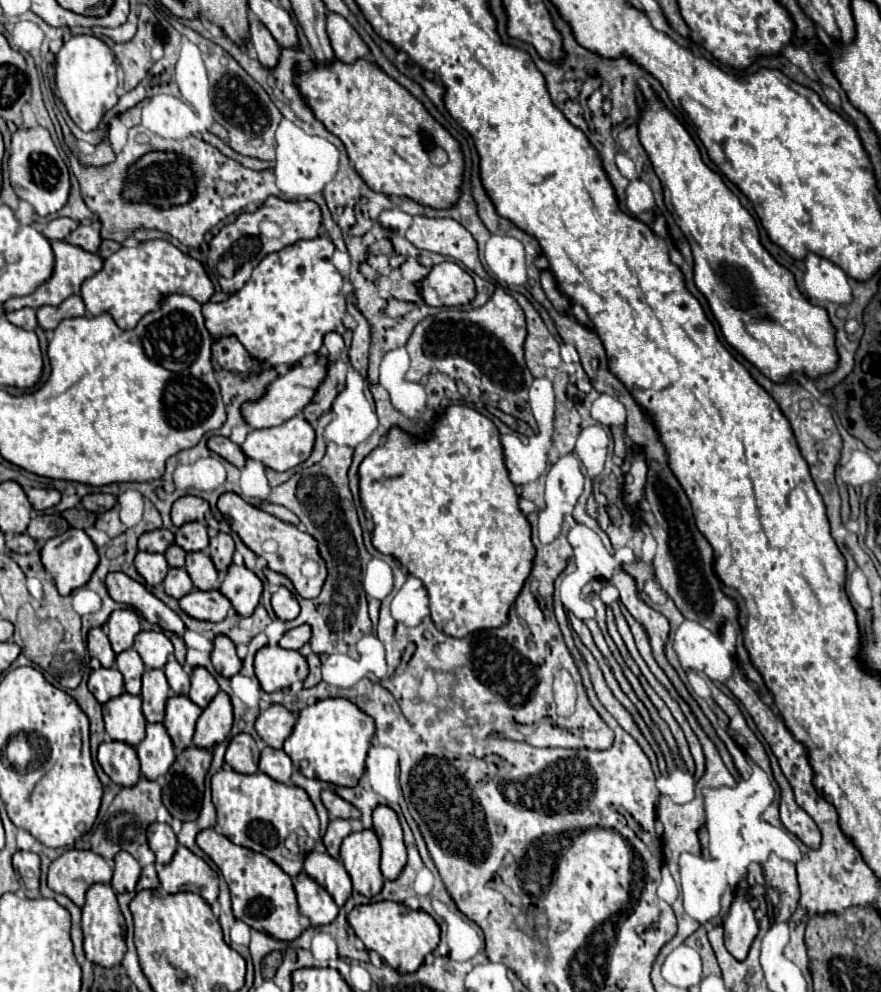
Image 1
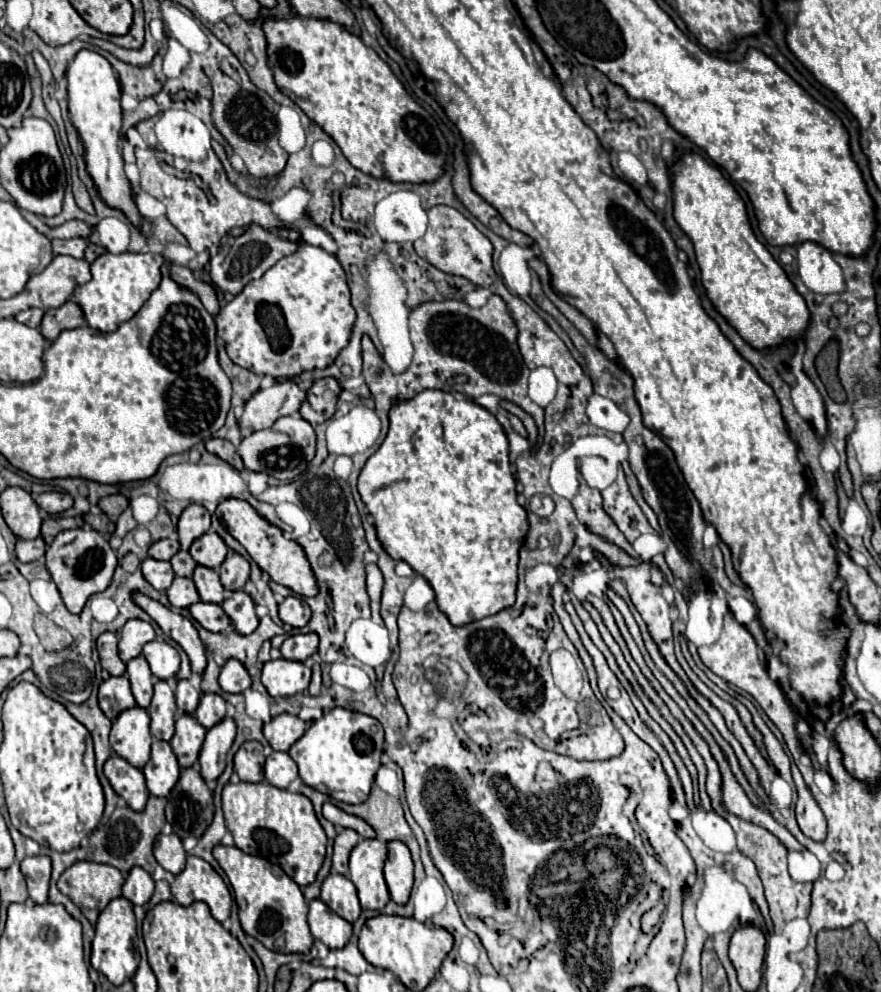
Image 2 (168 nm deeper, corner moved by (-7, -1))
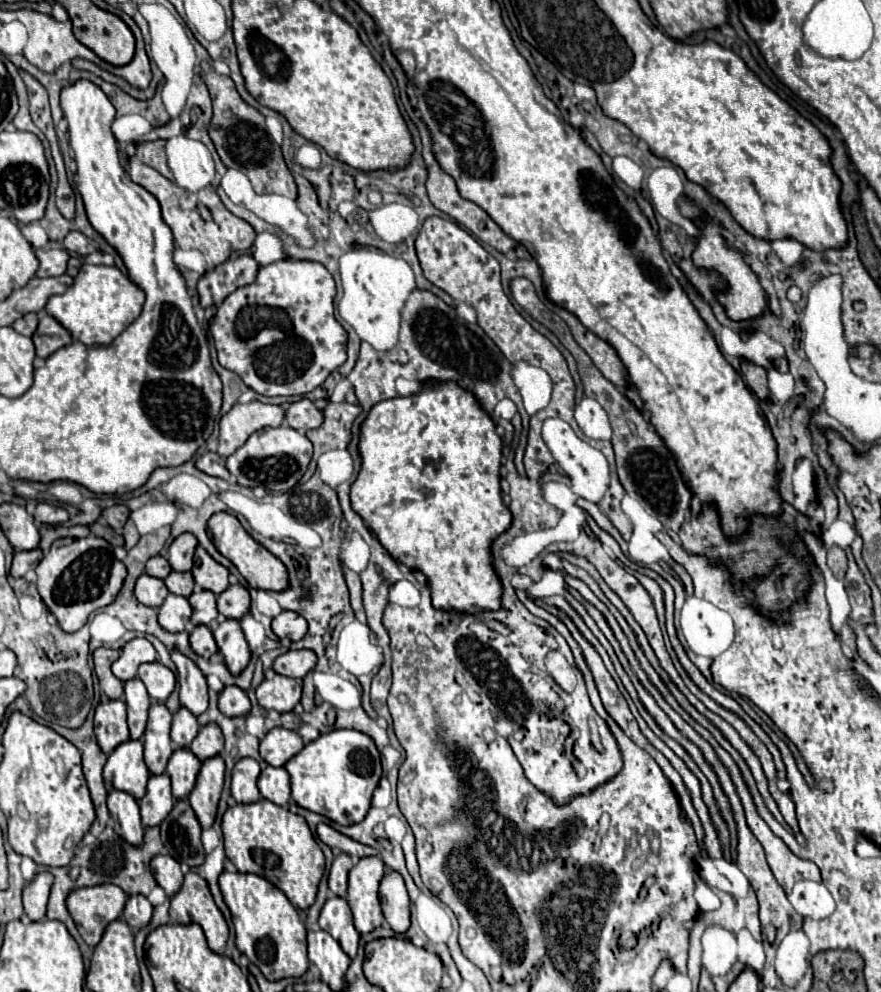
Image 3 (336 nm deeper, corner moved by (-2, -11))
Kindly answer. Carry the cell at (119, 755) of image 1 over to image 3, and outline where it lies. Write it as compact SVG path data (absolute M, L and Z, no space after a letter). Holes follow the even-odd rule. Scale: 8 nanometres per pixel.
M113 790L107 798L107 806L113 818L113 830L117 836L127 840L131 846L143 844L143 824L139 816L139 804L127 792Z

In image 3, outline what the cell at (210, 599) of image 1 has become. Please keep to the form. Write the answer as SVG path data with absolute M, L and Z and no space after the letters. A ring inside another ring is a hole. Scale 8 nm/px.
M195 626L191 632L191 638L189 638L189 644L191 644L191 650L203 658L209 658L217 652L213 632L207 626Z

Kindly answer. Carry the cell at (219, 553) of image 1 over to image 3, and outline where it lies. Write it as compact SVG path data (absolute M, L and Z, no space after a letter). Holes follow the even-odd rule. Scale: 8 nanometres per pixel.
M241 584L229 586L223 594L217 596L217 610L225 618L241 620L249 612L249 592Z

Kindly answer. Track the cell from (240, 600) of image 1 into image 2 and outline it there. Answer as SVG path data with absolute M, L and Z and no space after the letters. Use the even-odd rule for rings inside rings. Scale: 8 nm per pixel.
M244 590L232 592L230 598L222 602L224 612L230 616L234 628L240 634L252 634L258 628L258 616L256 616L256 604L250 594Z

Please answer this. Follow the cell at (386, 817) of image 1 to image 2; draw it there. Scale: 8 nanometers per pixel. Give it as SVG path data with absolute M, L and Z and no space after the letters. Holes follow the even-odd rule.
M400 840L388 842L388 860L384 866L384 878L392 900L398 904L406 904L414 882L414 862L408 846L404 846L404 842Z

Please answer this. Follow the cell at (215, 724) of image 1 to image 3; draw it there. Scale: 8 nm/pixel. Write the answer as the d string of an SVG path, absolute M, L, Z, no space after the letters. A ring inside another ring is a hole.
M221 756L205 760L197 776L197 784L193 792L189 794L189 804L201 828L209 828L215 822L217 808L219 808L219 796L223 790L223 774L225 774L225 764Z

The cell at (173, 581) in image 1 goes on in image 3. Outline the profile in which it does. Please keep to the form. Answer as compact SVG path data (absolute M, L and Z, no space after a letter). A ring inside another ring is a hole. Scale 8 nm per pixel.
M169 594L163 602L163 606L159 608L159 624L167 630L167 632L183 632L189 630L189 618L191 618L191 606L187 602L187 598L183 596L175 596Z

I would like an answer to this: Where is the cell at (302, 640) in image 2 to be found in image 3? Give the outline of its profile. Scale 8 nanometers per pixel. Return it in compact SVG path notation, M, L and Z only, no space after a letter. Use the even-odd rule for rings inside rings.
M289 650L281 654L273 662L273 670L281 676L289 678L303 678L307 672L311 672L317 664L317 656L311 650Z

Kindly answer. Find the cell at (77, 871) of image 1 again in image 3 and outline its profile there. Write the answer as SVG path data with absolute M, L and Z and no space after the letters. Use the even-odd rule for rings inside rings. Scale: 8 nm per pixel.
M115 884L79 888L69 894L67 908L79 934L89 946L97 946L105 928L123 916L127 894Z

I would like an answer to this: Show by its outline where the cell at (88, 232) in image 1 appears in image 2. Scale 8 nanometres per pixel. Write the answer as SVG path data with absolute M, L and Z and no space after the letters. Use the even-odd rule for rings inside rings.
M70 238L70 240L52 240L54 254L68 254L74 258L84 258L88 240L86 238Z

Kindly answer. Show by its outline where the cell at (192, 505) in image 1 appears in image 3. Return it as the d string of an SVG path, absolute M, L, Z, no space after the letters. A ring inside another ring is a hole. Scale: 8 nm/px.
M181 534L169 546L169 564L175 572L189 572L193 564L193 554L197 548L197 540L193 534Z

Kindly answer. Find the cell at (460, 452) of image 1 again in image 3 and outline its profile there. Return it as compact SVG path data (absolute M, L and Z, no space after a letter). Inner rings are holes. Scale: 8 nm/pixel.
M427 380L427 382L423 382L423 390L417 394L397 396L397 398L375 404L361 424L361 436L359 436L357 450L361 454L361 470L355 478L355 482L351 484L351 506L365 520L367 528L373 530L377 540L389 550L389 554L397 562L403 562L409 568L421 570L427 576L433 606L439 610L457 610L457 612L469 612L469 614L475 614L481 610L497 610L501 604L501 582L491 564L491 540L511 526L511 512L503 504L501 488L499 488L501 438L497 436L495 424L493 424L491 416L481 408L479 400L475 400L475 396L471 396L471 392L467 392L465 388L459 388L455 382Z

